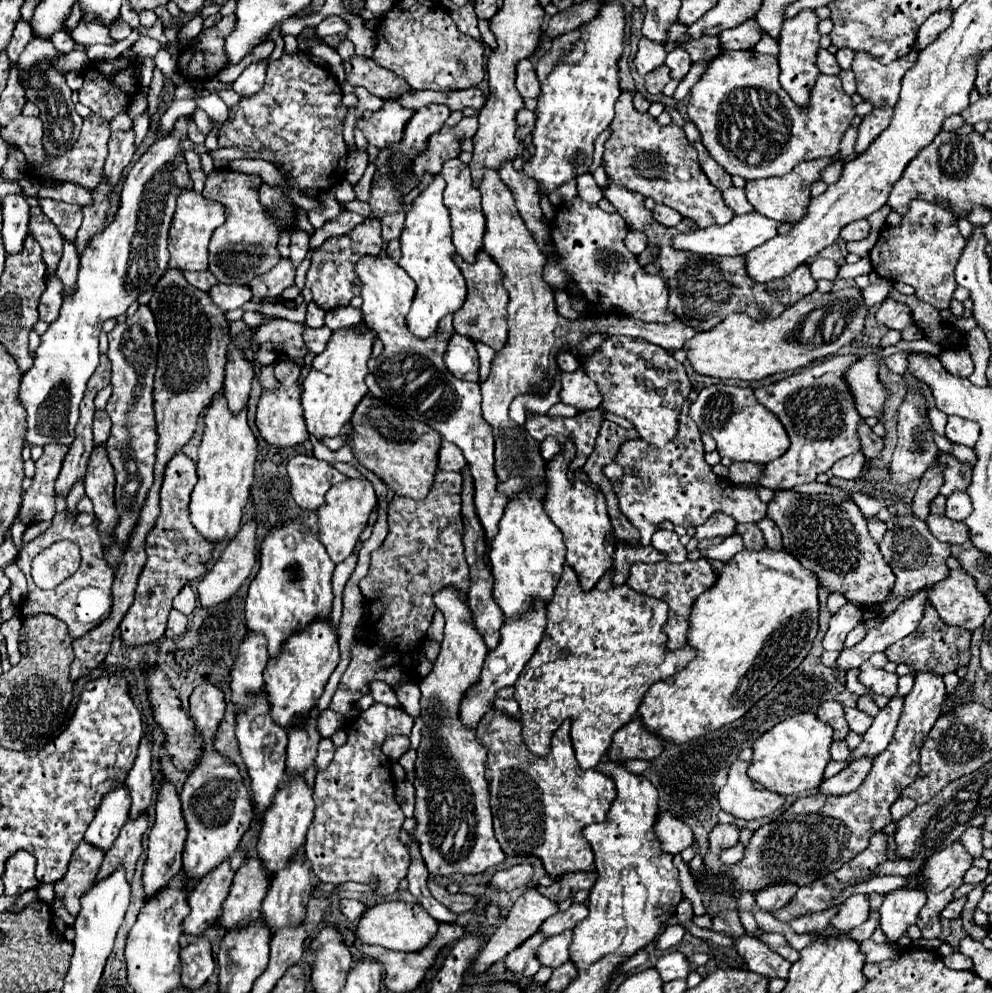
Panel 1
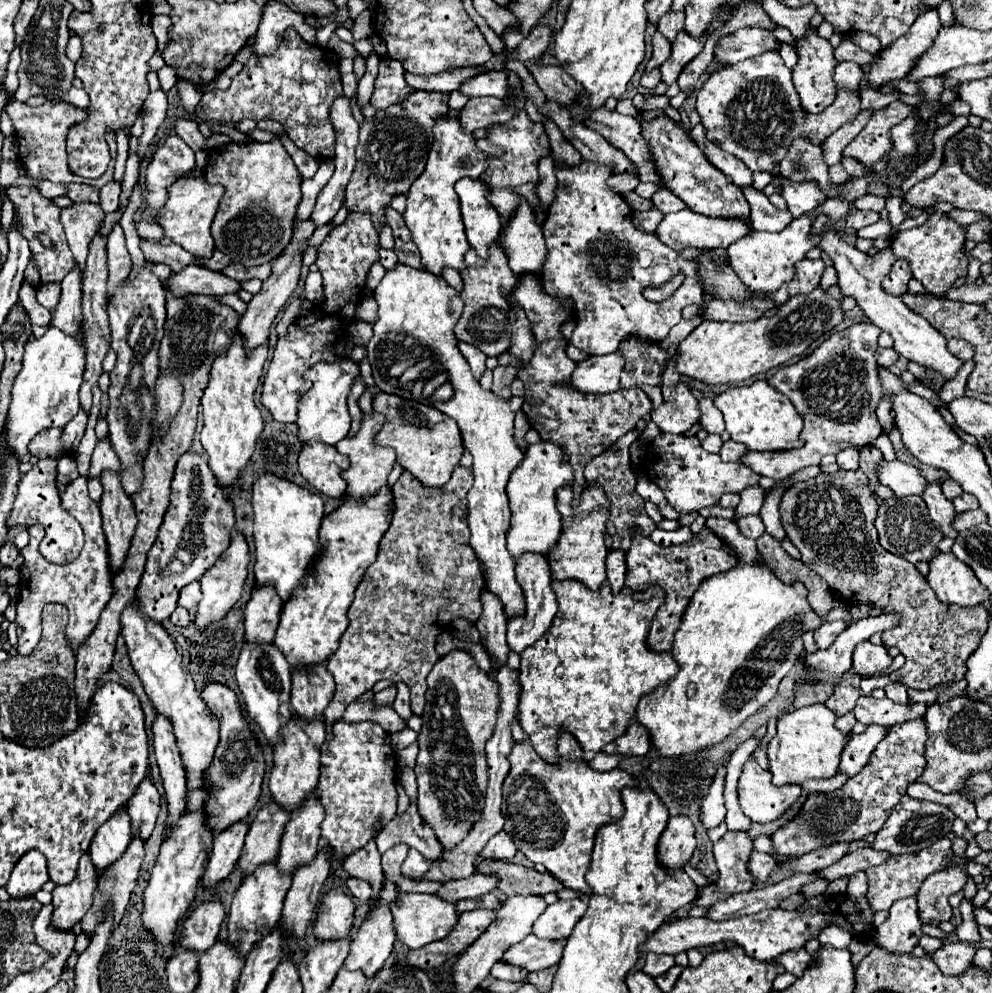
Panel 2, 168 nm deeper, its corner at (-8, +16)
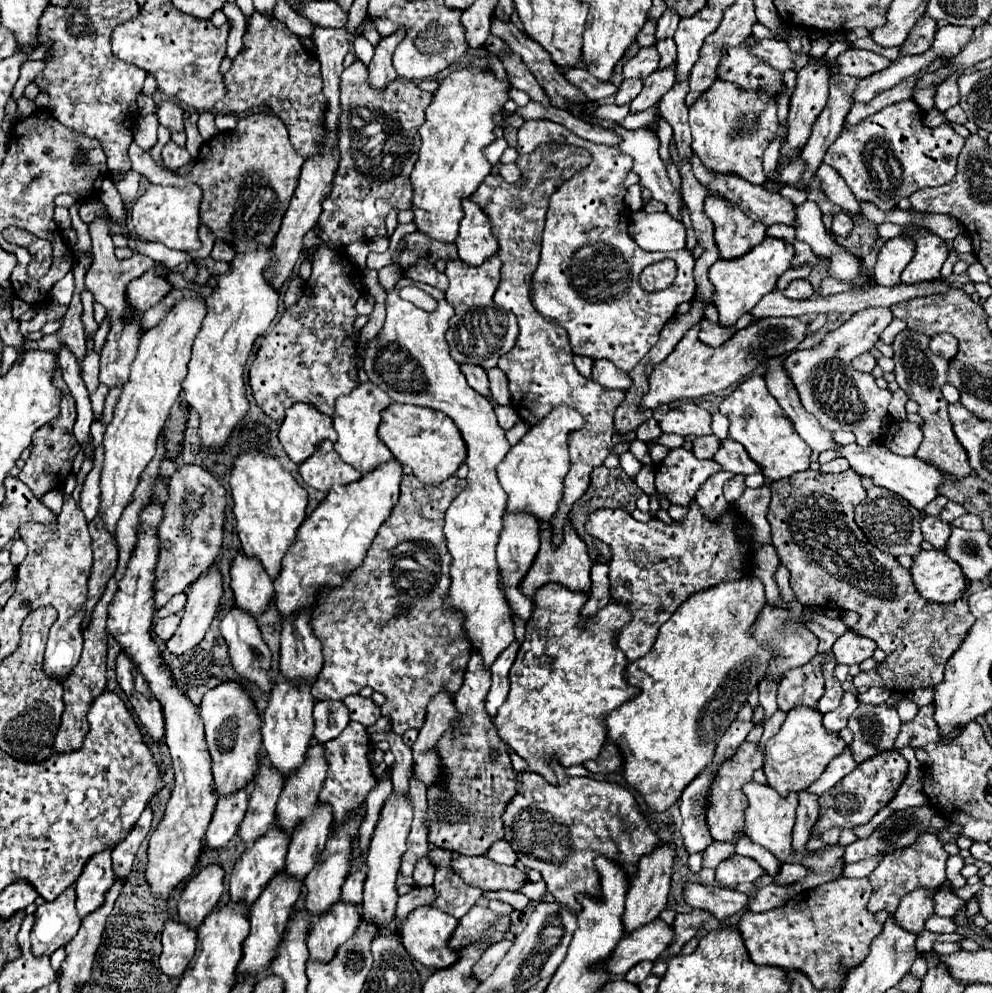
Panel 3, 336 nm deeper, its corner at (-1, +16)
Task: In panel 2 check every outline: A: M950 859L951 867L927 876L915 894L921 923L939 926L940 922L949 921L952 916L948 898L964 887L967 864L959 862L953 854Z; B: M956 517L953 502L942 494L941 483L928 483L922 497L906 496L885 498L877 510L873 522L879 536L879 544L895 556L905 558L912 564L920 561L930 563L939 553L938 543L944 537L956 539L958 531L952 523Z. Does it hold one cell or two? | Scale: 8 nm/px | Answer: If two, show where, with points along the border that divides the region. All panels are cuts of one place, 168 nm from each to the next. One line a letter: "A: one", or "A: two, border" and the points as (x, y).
A: one
B: two, border (922, 497), (928, 512), (928, 518), (944, 536)

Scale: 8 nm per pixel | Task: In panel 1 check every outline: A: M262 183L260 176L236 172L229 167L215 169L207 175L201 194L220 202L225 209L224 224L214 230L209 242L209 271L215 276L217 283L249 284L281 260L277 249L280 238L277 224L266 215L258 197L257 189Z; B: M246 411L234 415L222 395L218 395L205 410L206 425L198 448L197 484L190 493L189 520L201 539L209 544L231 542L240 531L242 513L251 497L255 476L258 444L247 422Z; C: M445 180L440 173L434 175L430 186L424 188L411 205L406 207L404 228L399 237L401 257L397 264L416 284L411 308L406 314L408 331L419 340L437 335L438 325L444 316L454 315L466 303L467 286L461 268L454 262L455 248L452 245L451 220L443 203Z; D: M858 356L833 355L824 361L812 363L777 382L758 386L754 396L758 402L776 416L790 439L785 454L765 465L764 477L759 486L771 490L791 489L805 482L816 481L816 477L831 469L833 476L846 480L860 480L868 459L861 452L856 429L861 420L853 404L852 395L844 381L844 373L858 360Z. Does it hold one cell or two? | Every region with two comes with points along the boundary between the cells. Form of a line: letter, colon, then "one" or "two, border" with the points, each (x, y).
A: one
B: one
C: one
D: two, border (860, 451), (857, 450), (844, 455), (831, 468)

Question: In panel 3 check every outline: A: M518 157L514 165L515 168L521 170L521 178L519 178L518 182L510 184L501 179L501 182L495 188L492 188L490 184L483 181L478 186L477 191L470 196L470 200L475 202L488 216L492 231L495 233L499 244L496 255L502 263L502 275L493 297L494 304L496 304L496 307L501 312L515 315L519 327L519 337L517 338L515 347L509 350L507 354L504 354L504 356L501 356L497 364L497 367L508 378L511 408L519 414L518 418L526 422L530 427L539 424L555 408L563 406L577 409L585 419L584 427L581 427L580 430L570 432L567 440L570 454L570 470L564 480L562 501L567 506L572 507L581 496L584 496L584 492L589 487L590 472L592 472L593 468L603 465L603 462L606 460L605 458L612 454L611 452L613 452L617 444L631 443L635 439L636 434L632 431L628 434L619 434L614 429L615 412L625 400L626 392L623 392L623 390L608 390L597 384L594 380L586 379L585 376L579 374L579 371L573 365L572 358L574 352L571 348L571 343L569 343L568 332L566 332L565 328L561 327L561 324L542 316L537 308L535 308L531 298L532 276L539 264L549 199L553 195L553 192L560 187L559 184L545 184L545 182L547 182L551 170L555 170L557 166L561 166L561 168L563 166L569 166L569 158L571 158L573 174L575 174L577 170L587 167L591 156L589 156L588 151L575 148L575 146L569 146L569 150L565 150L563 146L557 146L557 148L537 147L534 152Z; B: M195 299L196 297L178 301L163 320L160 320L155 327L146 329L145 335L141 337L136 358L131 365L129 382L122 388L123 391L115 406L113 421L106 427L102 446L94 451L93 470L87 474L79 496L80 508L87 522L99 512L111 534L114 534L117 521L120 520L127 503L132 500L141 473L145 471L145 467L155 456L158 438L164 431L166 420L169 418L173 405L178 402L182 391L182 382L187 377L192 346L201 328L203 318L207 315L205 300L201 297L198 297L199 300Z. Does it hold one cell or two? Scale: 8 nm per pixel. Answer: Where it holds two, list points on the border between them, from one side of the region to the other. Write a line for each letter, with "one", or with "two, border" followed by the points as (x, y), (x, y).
A: one
B: two, border (102, 445), (103, 460), (99, 476), (99, 511)

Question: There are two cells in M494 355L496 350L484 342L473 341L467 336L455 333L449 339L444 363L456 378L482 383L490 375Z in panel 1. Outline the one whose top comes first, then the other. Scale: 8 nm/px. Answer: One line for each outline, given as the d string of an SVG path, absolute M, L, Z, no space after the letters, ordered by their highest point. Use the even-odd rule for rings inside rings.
M453 334L449 339L444 363L456 378L479 382L479 356L475 341L462 334Z
M475 341L475 345L479 356L479 383L482 383L490 375L492 359L496 355L496 350L480 341Z

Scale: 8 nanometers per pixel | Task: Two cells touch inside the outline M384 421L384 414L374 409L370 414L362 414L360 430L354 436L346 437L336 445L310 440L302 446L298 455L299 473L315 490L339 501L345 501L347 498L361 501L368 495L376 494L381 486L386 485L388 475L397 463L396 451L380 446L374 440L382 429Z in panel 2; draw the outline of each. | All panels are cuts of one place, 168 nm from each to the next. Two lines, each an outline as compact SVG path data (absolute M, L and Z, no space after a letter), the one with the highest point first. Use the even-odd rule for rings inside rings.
M376 409L372 410L370 414L364 413L362 414L360 430L354 436L346 437L335 445L336 451L347 455L349 460L349 467L342 474L343 478L346 479L347 489L340 501L345 501L347 498L361 501L368 495L376 494L381 486L386 485L388 475L397 463L397 455L394 449L375 443L374 438L382 429L384 421L384 414L376 412Z
M312 439L302 446L298 455L299 473L321 494L340 501L347 489L342 474L349 467L347 455L336 451L330 445Z

